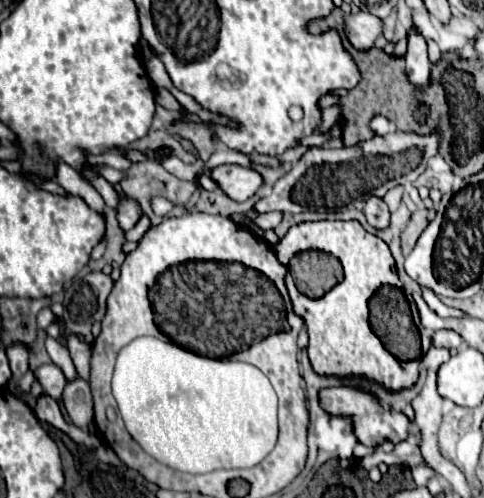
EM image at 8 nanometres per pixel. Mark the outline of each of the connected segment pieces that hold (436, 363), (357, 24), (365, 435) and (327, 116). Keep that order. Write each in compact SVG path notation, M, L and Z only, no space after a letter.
M430 347L425 353L425 363L420 360L420 367L437 372L439 367L450 359L450 352L445 348Z
M349 13L345 15L345 35L355 49L371 49L375 39L381 35L383 23L371 13Z
M341 385L341 387L329 387L321 391L321 407L335 417L347 417L353 423L353 433L357 437L357 441L367 443L369 447L381 445L385 439L391 443L399 443L403 439L407 439L407 427L409 427L409 419L399 413L383 407L381 401L377 399L377 395L363 391L355 385Z
M338 105L322 109L322 122L318 132L326 132L341 119L341 108Z

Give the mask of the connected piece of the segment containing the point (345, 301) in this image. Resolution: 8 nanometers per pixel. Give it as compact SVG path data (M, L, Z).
M307 221L293 225L287 231L287 235L275 246L275 254L283 265L289 265L289 259L295 253L311 249L335 255L345 271L343 281L319 299L309 299L299 293L290 272L285 276L293 309L307 325L307 351L313 369L319 375L365 375L393 391L411 387L419 377L419 361L399 361L393 357L369 327L369 297L381 285L403 287L387 243L377 235L367 233L359 221Z

